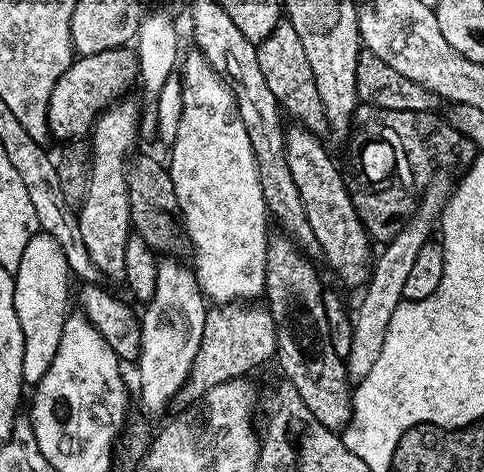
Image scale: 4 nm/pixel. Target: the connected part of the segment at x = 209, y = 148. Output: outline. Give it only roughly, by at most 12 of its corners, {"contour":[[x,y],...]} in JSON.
{"contour":[[179,67],[167,159],[197,284],[265,293],[271,216],[237,102]]}

